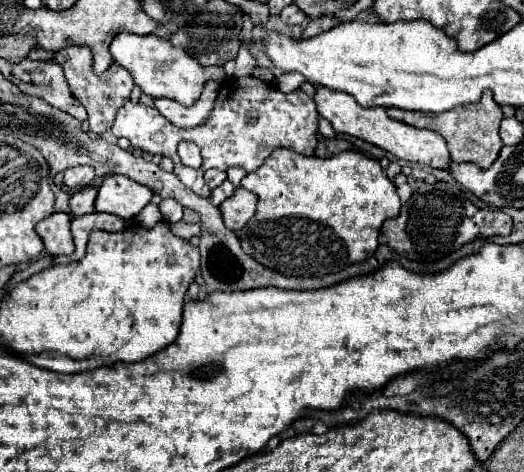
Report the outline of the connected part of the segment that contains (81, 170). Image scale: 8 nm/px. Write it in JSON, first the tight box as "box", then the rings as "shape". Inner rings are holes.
{"box":[64,166,94,190],"shape":[[[74,166],[64,170],[64,186],[70,190],[80,190],[94,180],[94,168],[90,166]]]}

